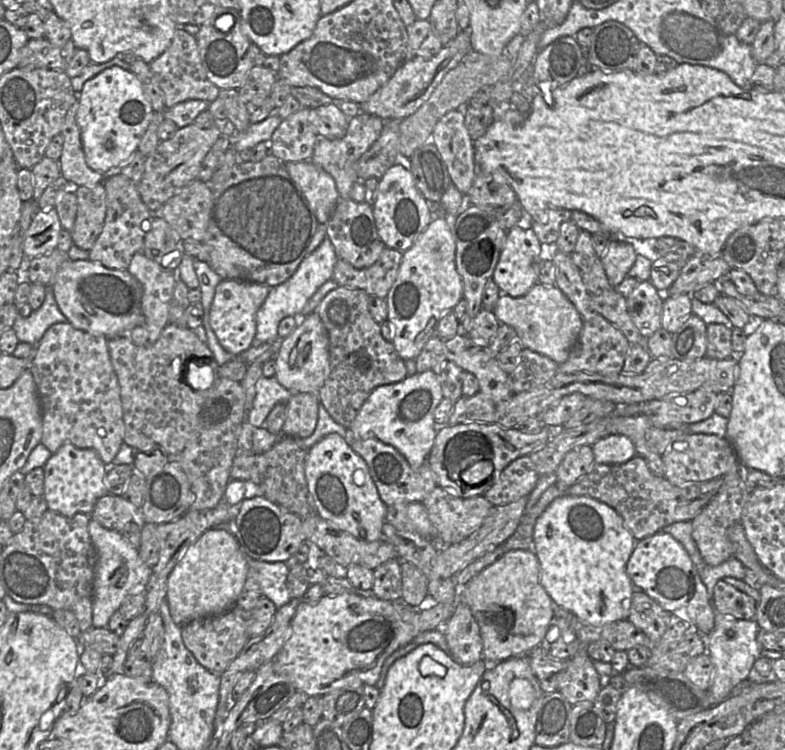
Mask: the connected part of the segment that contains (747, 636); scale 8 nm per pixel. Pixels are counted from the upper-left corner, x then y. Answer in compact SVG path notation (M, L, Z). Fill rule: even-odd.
M714 611L714 628L706 638L706 652L713 664L712 684L709 691L710 707L717 706L730 695L735 686L748 678L754 662L763 648L757 641L759 626L754 619L741 620Z

